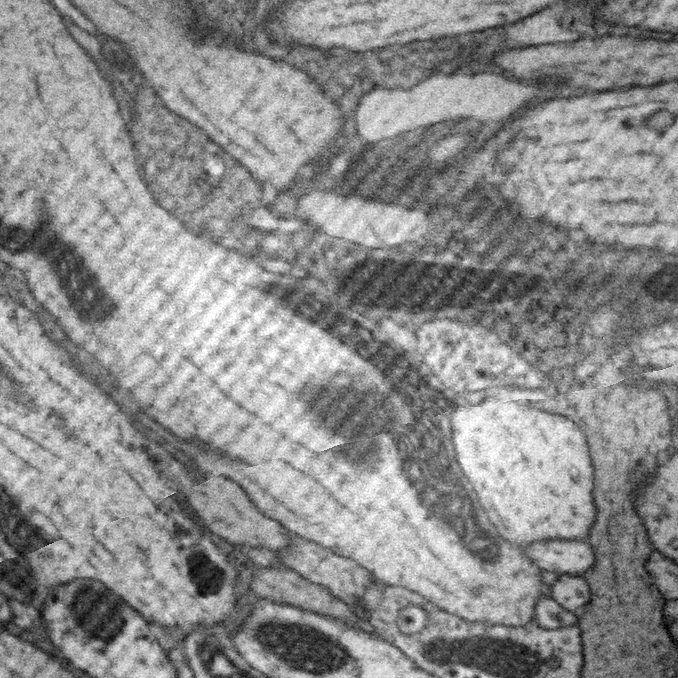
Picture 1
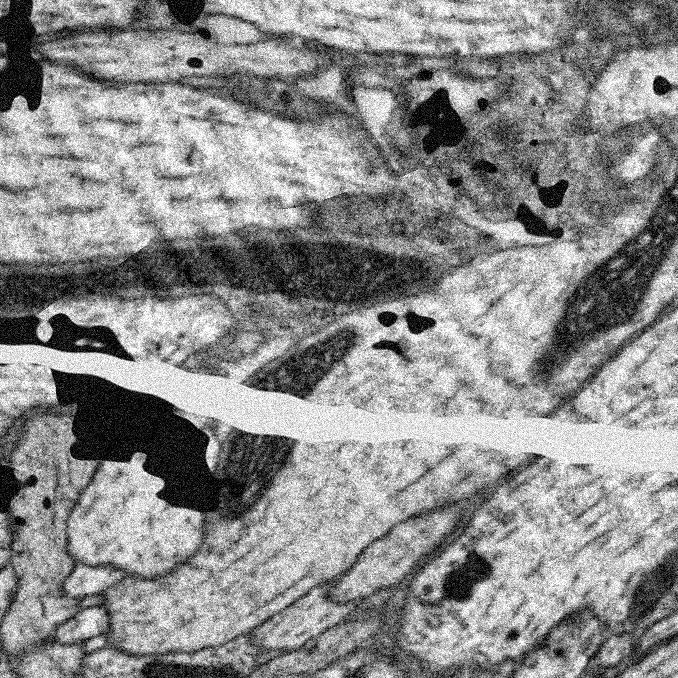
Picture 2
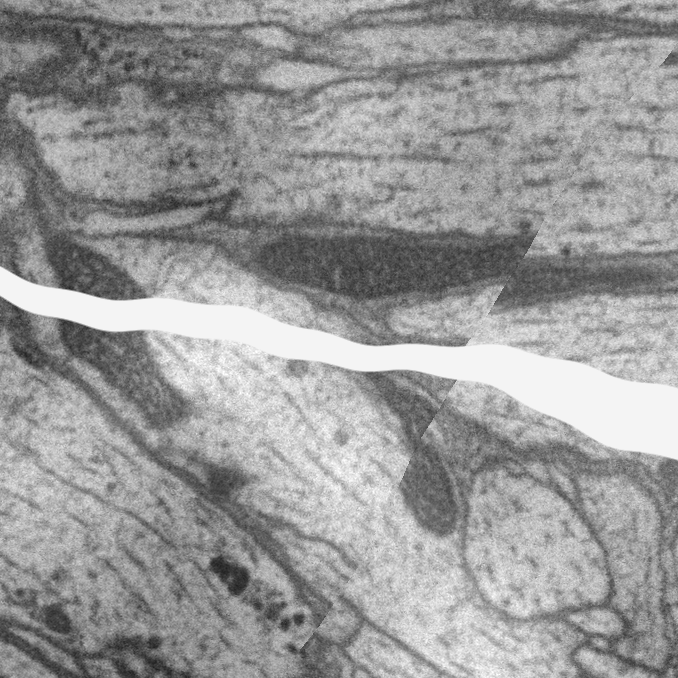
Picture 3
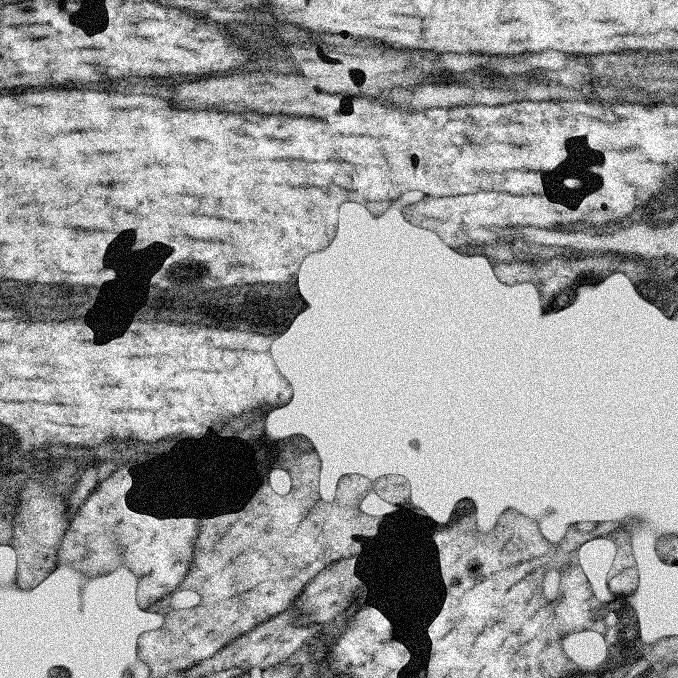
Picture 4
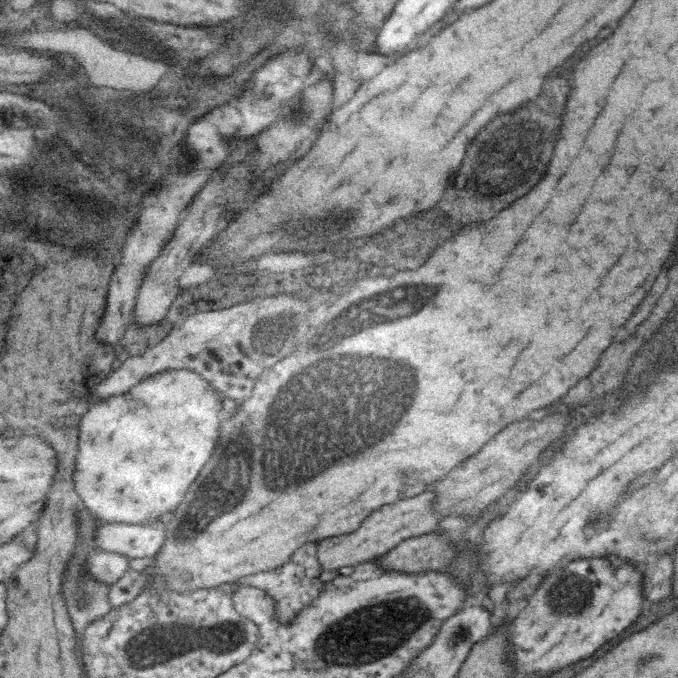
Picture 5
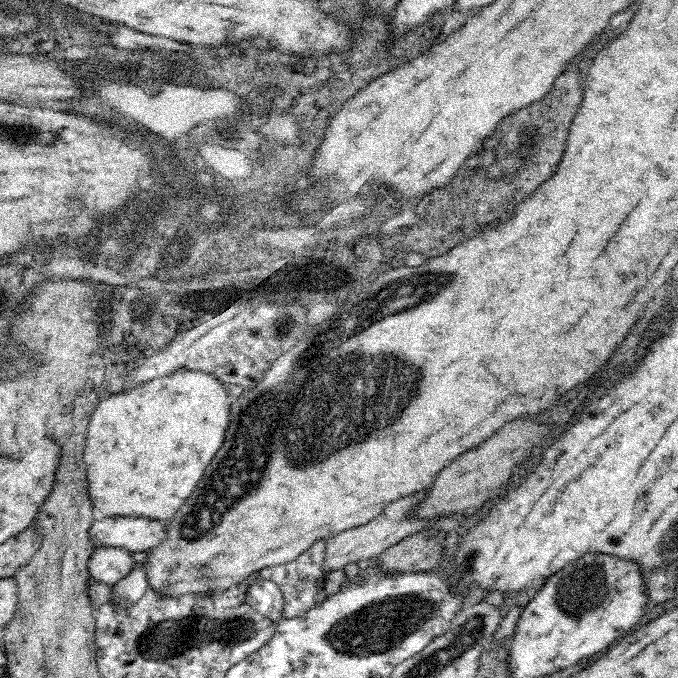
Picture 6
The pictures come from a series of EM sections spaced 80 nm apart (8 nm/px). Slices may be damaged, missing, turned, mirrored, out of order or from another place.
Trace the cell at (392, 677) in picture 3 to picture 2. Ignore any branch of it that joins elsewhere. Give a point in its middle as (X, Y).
(308, 618)

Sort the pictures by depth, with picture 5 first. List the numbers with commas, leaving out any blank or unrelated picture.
5, 6, 1, 2, 3, 4

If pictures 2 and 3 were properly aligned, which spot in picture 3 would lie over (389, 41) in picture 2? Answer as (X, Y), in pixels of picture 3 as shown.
(289, 15)

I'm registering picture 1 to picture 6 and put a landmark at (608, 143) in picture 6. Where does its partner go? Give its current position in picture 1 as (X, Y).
(97, 150)

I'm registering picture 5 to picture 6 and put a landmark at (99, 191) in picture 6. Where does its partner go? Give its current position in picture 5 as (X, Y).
(113, 179)

